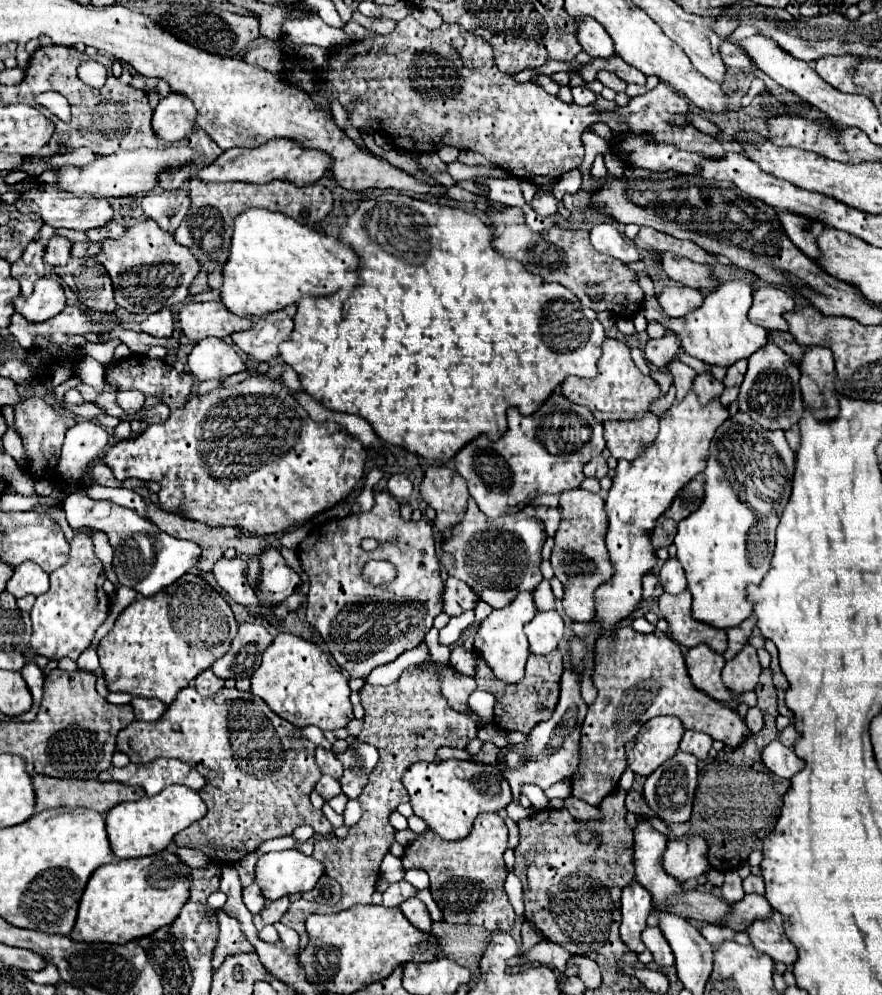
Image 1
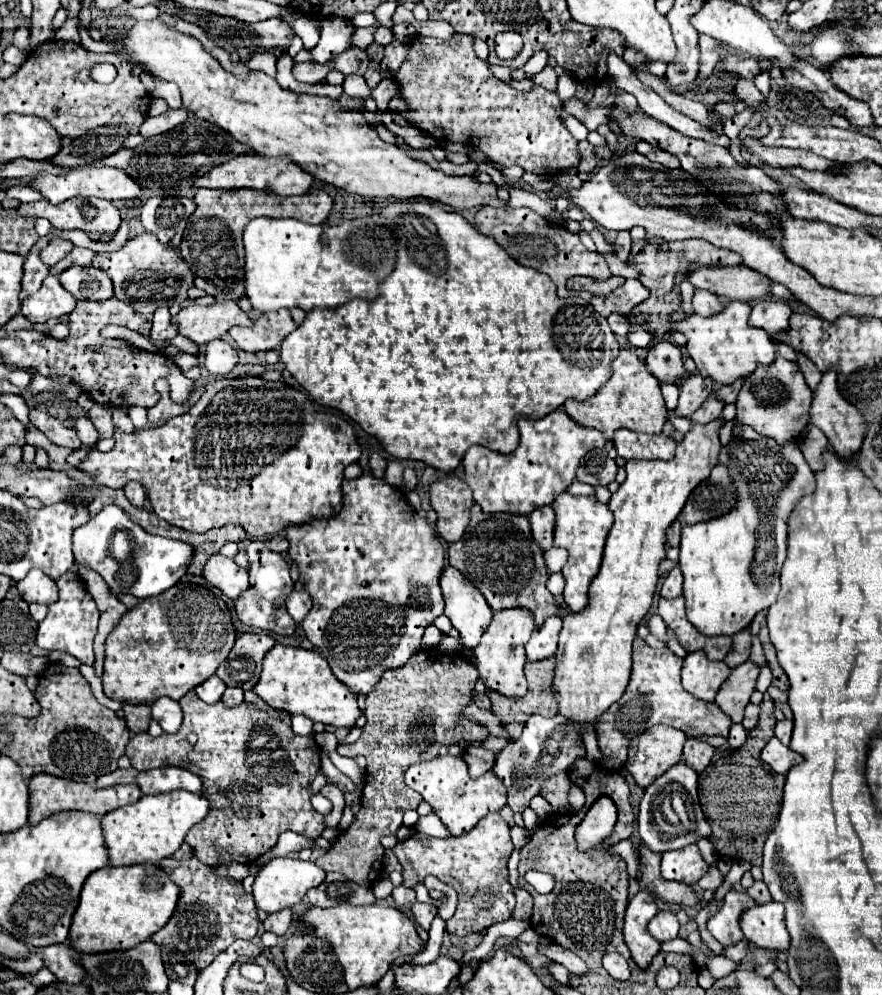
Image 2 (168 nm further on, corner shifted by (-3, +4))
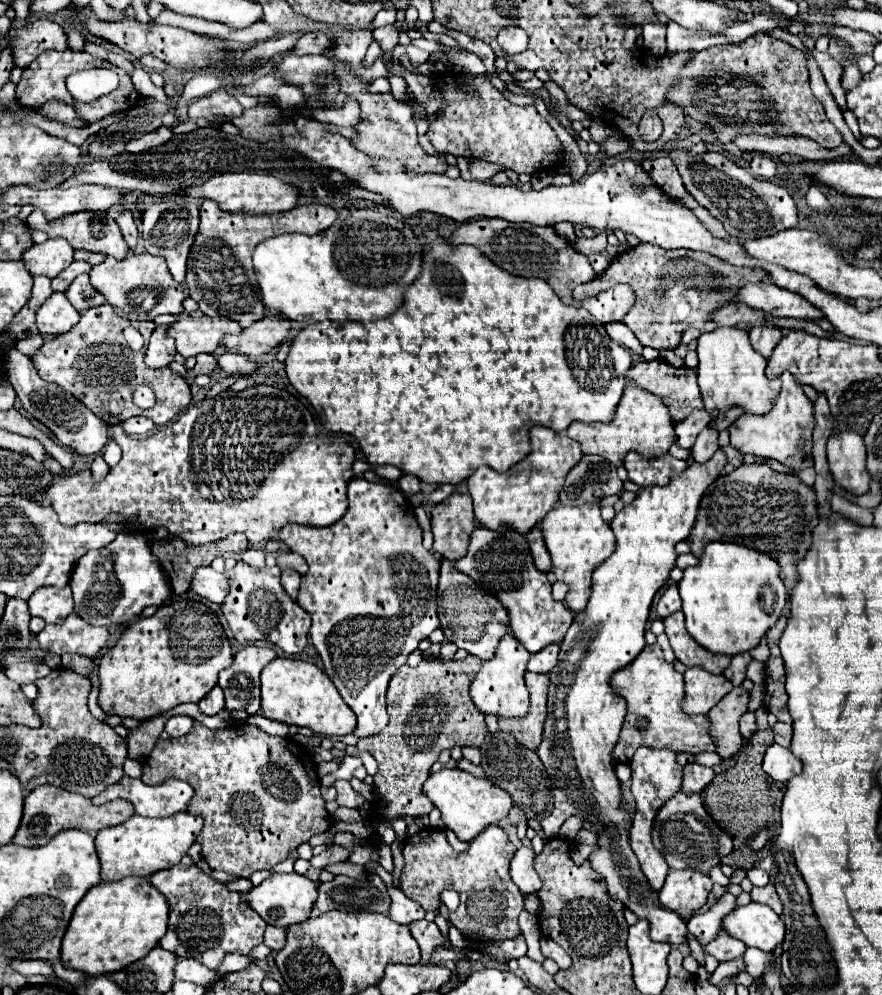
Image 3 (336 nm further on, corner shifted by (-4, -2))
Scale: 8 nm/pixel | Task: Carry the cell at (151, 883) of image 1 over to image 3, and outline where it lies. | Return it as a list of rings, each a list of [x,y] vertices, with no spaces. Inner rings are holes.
[[[122,878],[118,882],[100,882],[80,900],[74,910],[68,932],[62,940],[62,964],[84,972],[86,976],[102,976],[132,964],[146,956],[168,930],[170,906],[148,878]]]

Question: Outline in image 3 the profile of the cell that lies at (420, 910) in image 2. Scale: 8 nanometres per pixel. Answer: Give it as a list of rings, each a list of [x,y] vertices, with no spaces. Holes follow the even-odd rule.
[[[426,918],[416,920],[414,924],[410,924],[410,932],[412,932],[412,936],[416,938],[416,942],[418,942],[420,950],[422,950],[420,964],[428,964],[430,954],[436,948],[436,944],[444,944],[436,922],[434,920],[426,920]]]

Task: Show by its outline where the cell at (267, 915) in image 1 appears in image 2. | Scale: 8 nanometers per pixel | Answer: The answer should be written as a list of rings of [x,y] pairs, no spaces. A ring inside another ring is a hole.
[[[285,908],[285,910],[277,912],[277,914],[269,914],[265,918],[265,922],[263,922],[265,930],[267,932],[273,932],[277,936],[283,936],[287,932],[289,924],[291,924],[291,908]]]

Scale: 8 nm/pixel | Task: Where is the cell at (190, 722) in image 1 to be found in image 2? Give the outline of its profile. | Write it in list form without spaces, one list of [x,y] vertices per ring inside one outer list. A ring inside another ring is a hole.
[[[191,690],[179,700],[183,708],[183,724],[177,734],[161,734],[157,738],[147,732],[133,734],[127,744],[127,756],[135,770],[151,770],[161,766],[179,766],[203,780],[203,794],[211,808],[205,820],[195,824],[185,842],[193,848],[193,854],[207,866],[217,866],[221,862],[241,862],[251,864],[261,854],[269,852],[281,832],[293,830],[307,838],[317,838],[323,832],[323,816],[311,806],[311,782],[321,768],[321,750],[309,736],[297,736],[291,730],[291,716],[271,718],[253,704],[243,702],[237,708],[227,708],[223,702],[205,704]]]

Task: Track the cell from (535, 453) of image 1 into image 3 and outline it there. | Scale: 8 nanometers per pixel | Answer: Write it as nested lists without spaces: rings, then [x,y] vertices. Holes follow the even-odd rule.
[[[546,426],[530,428],[530,454],[512,466],[508,472],[496,472],[488,466],[480,466],[466,482],[468,492],[474,500],[476,520],[486,528],[518,528],[526,534],[534,528],[556,504],[560,504],[560,490],[564,480],[584,456],[576,440],[568,438],[564,432],[552,432]]]

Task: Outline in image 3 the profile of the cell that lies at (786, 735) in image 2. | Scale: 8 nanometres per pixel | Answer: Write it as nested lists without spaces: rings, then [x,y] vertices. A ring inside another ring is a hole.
[[[778,722],[774,728],[774,742],[784,746],[784,748],[790,748],[790,740],[792,740],[792,726],[790,724],[784,724],[784,722]]]

